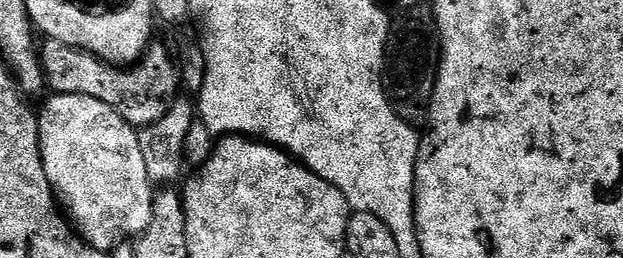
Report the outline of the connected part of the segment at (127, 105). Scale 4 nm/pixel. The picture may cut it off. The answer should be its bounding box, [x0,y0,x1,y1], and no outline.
[39,38,181,129]

